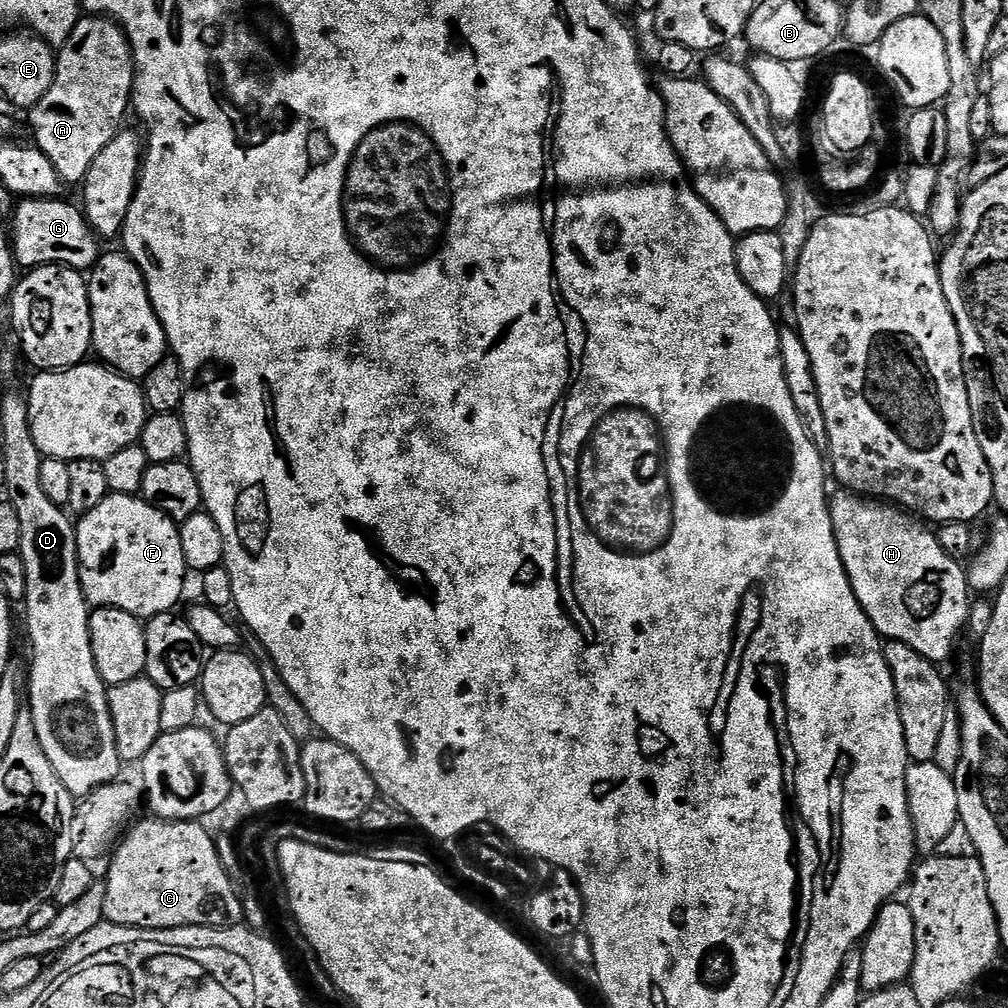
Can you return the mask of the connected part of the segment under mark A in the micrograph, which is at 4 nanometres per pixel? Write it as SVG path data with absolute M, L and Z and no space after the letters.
M103 14L81 15L79 22L76 23L74 30L70 34L70 38L66 38L66 42L59 45L56 58L56 77L50 86L50 90L46 90L46 98L42 98L42 102L38 102L30 109L30 116L32 116L32 136L36 139L33 140L35 147L40 148L42 154L46 154L46 158L50 158L50 162L54 162L54 170L58 170L58 174L64 179L65 185L83 185L85 178L88 177L90 166L94 166L94 158L98 158L98 154L102 154L102 150L106 150L106 146L113 140L117 132L125 127L124 115L130 112L132 84L135 81L136 63L132 60L132 43L129 42L128 35L124 33L124 29L115 20Z

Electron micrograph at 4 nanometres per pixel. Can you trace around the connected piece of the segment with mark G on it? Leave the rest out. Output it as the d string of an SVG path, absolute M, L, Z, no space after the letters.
M21 199L11 213L10 247L21 269L31 270L44 264L60 264L64 268L91 270L102 255L98 239L79 207L67 204L67 199Z

